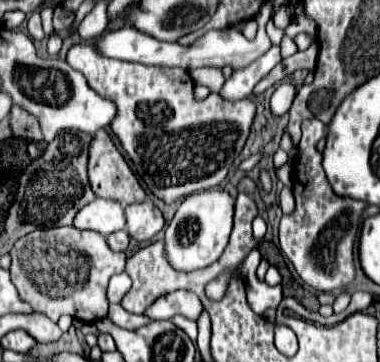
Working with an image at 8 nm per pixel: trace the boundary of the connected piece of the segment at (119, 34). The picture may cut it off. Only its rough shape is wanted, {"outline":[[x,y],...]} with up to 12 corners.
{"outline":[[131,25],[93,43],[109,59],[143,65],[233,69],[271,47],[265,29],[247,41],[235,27],[193,45],[159,41]]}

